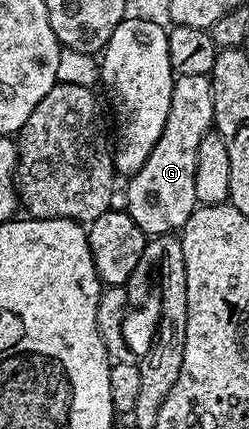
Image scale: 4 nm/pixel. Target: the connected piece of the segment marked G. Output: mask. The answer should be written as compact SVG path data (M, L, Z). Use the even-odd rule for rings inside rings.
M176 76L167 125L163 125L163 133L159 133L159 141L155 141L155 149L151 149L147 161L127 179L129 188L125 191L124 206L146 236L180 232L199 205L195 197L195 153L199 153L199 141L210 134L213 126L212 78Z

